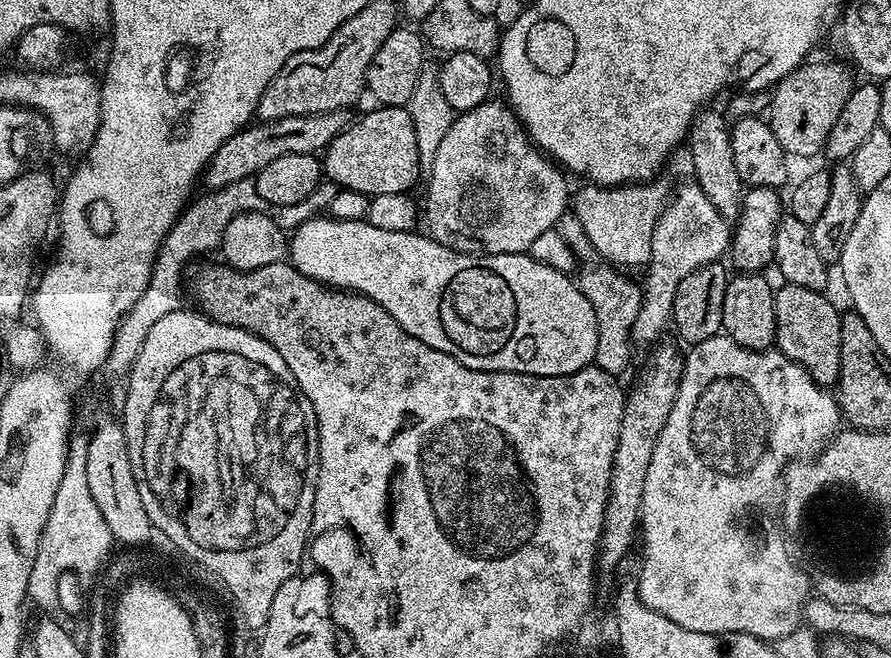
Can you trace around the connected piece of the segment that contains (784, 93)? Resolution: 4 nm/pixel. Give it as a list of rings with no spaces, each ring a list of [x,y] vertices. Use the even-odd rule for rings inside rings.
[[[836,60],[812,63],[801,64],[770,92],[772,101],[768,104],[766,119],[770,130],[774,130],[774,138],[778,138],[778,146],[782,146],[782,150],[792,158],[819,157],[823,153],[830,130],[834,130],[834,124],[838,122],[838,116],[842,114],[842,108],[846,106],[854,87],[853,69],[847,63],[839,64]]]

